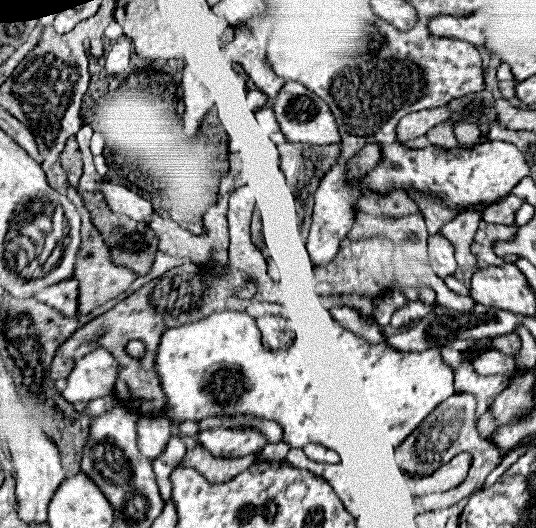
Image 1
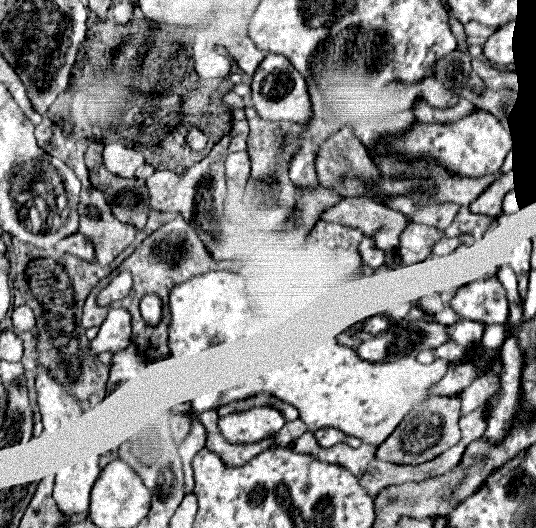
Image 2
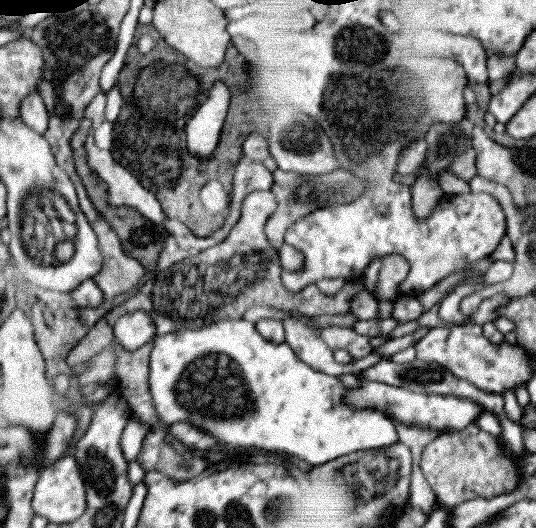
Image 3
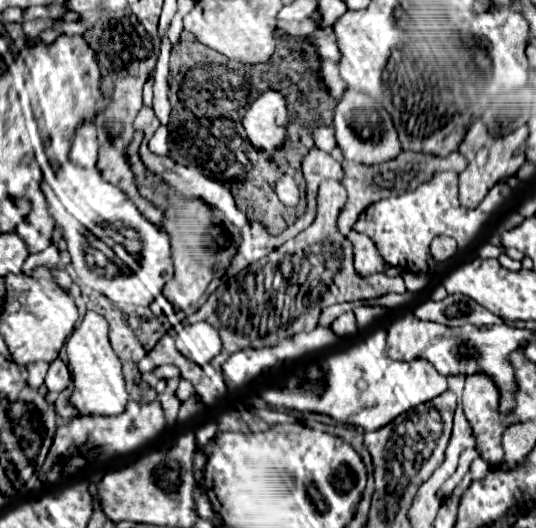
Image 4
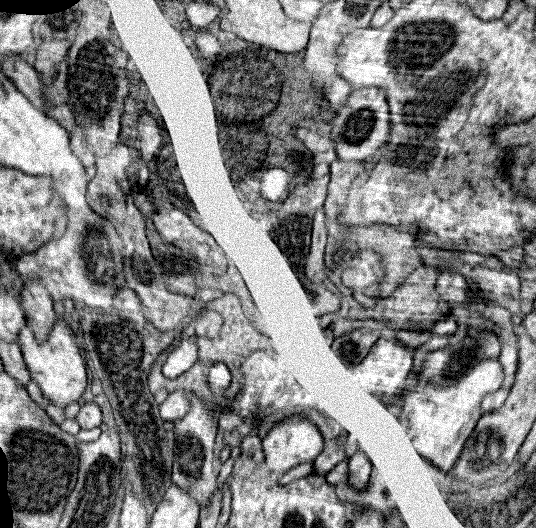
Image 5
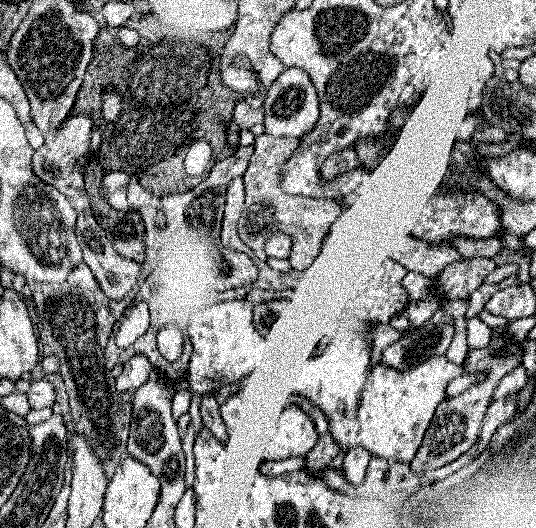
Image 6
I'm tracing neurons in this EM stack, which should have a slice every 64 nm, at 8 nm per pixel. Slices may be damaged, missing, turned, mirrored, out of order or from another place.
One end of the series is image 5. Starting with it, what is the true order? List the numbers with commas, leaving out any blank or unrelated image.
5, 6, 2, 1, 3, 4

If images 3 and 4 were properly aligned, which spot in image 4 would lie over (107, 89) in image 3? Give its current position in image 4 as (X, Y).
(150, 96)

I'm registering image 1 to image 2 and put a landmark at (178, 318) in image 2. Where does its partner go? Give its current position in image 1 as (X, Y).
(179, 358)

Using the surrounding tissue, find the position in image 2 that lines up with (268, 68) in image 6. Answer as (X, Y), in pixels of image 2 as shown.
(246, 55)

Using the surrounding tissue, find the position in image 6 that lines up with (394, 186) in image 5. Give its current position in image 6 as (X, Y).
(321, 162)

